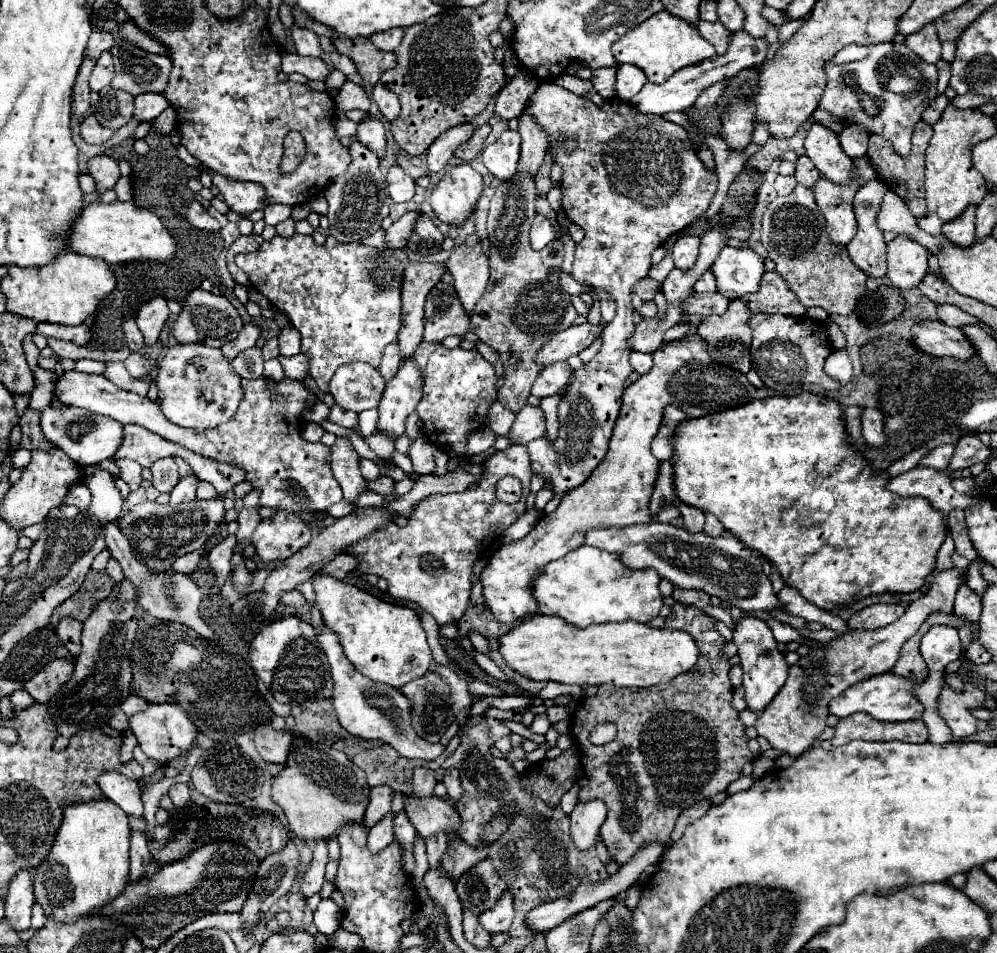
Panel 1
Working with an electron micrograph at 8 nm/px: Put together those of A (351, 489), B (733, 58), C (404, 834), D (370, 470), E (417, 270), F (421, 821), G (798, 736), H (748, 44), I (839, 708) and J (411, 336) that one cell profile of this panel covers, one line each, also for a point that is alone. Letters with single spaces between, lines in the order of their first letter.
A
B H
C
D
E J
F
G
I

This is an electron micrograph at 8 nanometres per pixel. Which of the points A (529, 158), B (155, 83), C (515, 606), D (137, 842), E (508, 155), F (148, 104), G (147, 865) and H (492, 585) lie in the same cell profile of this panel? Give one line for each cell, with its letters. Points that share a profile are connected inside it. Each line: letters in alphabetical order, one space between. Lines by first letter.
A
B
C H
D G
E
F

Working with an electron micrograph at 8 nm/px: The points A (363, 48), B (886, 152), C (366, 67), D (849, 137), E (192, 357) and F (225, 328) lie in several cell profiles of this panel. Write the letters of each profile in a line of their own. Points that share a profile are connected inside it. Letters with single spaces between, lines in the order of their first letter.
A C
B
D
E
F

